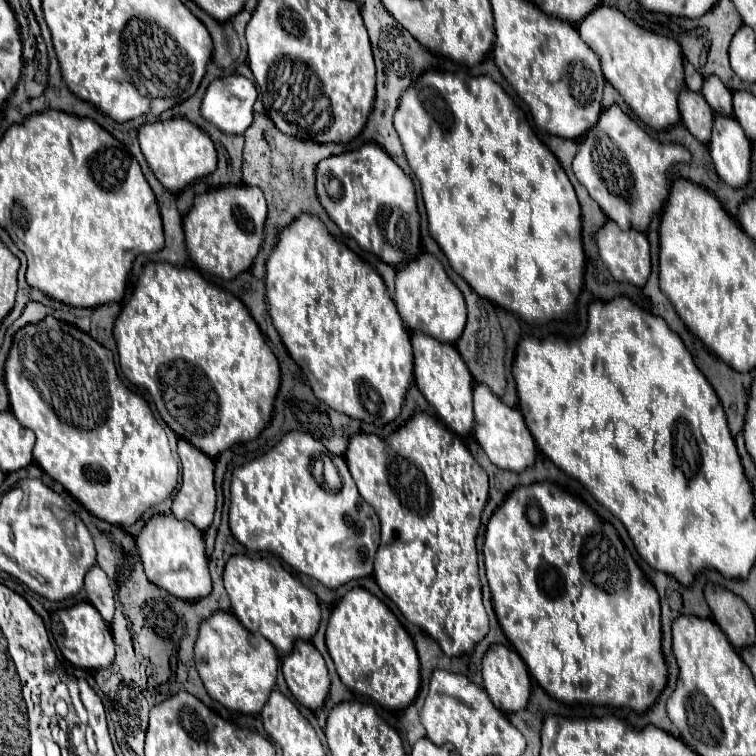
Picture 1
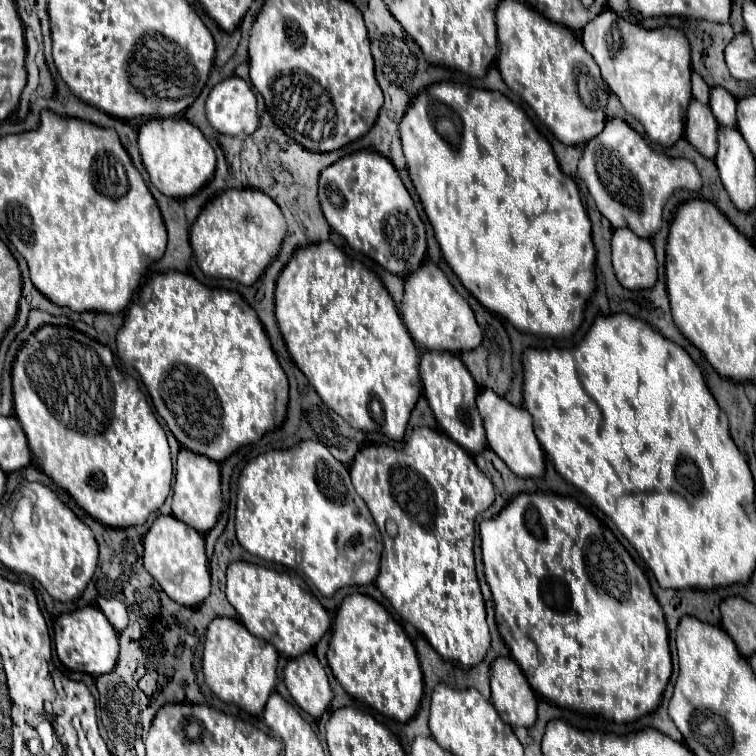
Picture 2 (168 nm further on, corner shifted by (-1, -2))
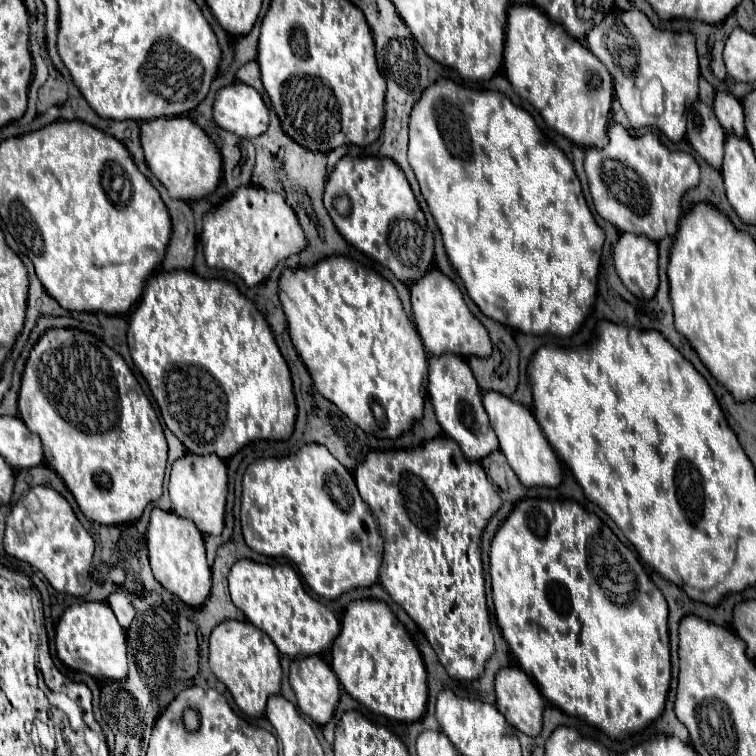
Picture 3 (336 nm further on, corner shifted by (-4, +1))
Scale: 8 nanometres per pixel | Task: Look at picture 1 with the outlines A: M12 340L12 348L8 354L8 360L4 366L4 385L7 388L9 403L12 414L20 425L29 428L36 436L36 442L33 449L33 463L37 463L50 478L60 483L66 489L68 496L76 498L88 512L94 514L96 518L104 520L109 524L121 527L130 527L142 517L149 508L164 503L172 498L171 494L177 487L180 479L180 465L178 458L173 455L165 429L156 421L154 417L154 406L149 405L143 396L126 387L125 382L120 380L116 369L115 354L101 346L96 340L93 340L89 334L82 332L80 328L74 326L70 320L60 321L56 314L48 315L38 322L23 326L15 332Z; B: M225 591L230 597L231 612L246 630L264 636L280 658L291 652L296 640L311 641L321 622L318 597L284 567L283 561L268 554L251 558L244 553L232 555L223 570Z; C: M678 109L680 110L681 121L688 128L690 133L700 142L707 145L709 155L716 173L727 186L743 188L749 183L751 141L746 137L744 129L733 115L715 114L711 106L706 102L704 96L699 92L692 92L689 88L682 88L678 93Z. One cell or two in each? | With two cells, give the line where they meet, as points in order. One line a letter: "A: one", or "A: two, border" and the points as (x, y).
A: one
B: one
C: two, border (715, 114), (712, 118), (710, 137), (707, 144)

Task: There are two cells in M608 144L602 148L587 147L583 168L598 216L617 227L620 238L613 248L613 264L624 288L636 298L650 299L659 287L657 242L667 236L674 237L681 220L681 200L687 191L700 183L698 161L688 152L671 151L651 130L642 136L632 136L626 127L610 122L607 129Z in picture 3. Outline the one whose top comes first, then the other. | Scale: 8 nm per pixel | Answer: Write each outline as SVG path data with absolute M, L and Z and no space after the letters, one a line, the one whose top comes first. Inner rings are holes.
M610 122L607 137L606 146L585 148L586 158L583 160L589 191L598 216L617 227L618 232L644 235L654 242L660 242L667 236L674 237L682 216L680 202L687 191L700 183L701 169L698 161L688 152L671 151L651 130L634 137L623 125Z
M621 232L613 248L613 264L624 288L636 298L650 299L659 287L658 246L644 235Z

